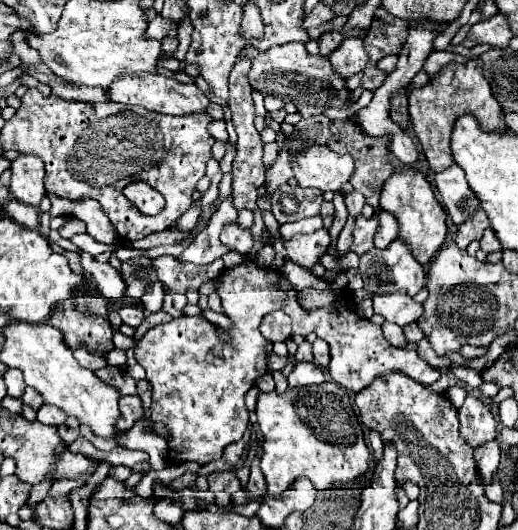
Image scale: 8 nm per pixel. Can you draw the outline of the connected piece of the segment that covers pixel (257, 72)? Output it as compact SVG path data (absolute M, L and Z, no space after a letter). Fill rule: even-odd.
M290 43L290 45L278 45L264 53L260 53L256 47L244 47L242 57L252 59L250 69L250 83L254 89L262 91L264 95L284 97L284 101L292 101L298 107L298 113L302 117L318 115L330 107L338 109L350 109L350 89L346 87L346 79L334 73L334 67L328 57L322 55L310 55L306 51L306 45L302 43Z

